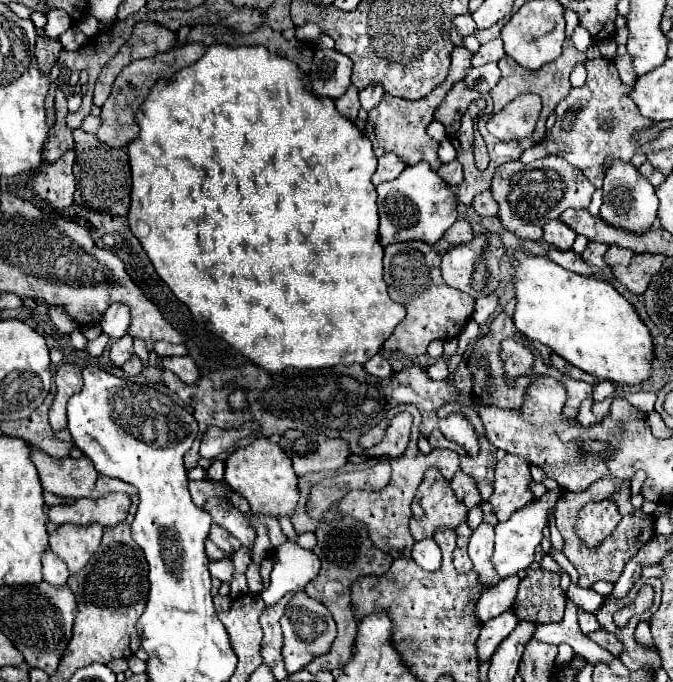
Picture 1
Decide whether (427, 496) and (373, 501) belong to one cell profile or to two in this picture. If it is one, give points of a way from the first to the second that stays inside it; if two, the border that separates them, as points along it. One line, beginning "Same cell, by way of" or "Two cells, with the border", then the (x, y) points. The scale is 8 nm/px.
Two cells, with the border (411, 518), (411, 504), (413, 503), (416, 493), (420, 488), (421, 482), (423, 482), (425, 477)

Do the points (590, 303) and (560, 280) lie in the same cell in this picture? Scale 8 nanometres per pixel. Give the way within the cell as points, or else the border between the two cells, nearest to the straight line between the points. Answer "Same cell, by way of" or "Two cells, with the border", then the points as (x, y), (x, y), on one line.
Same cell, by way of (573, 303)

